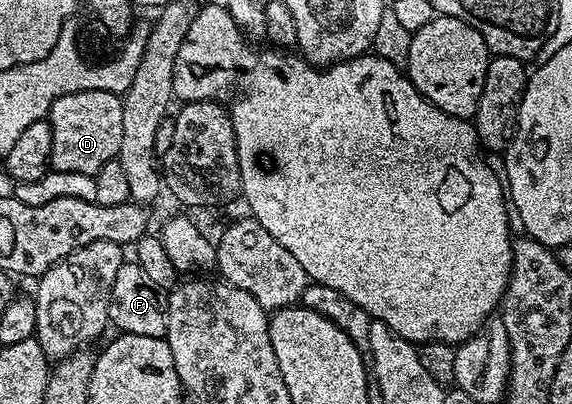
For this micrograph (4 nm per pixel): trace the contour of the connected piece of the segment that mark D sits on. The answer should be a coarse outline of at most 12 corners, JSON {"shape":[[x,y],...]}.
{"shape":[[56,97],[50,166],[95,175],[123,143],[122,98]]}

